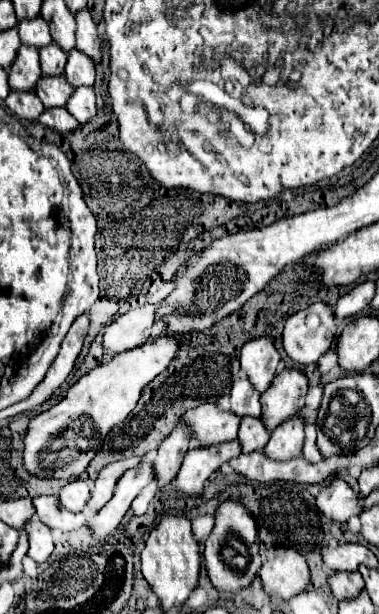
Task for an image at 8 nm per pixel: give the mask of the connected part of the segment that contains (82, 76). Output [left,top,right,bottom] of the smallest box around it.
[65,48,95,86]

